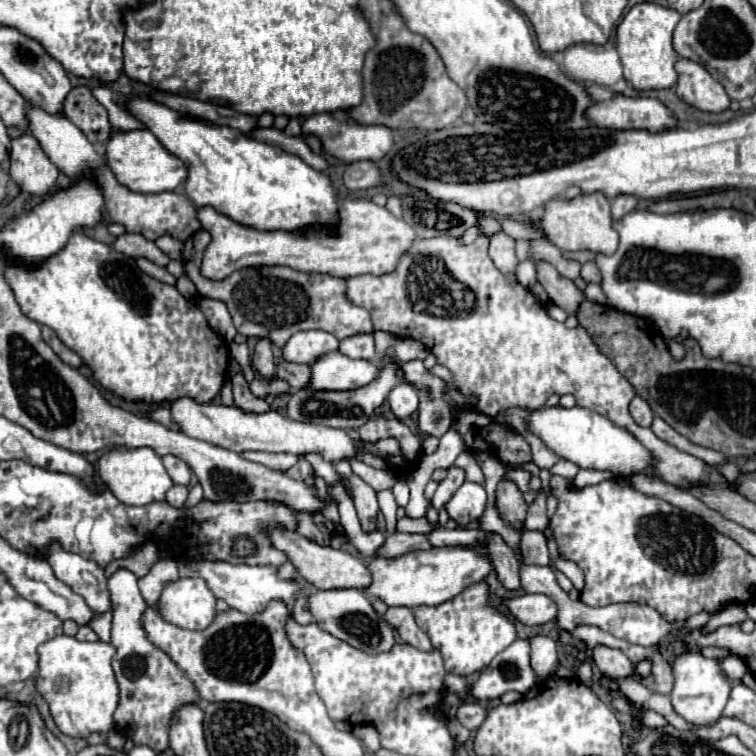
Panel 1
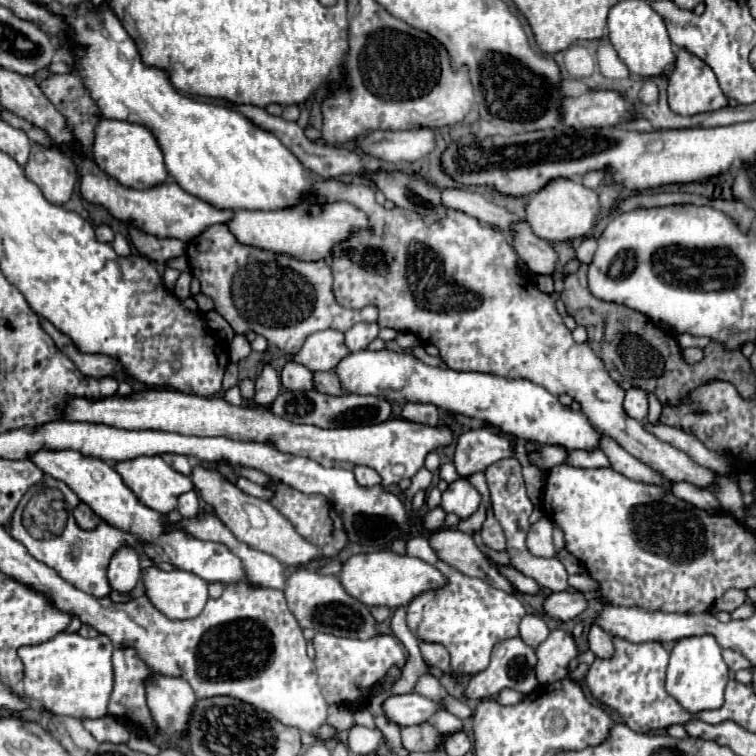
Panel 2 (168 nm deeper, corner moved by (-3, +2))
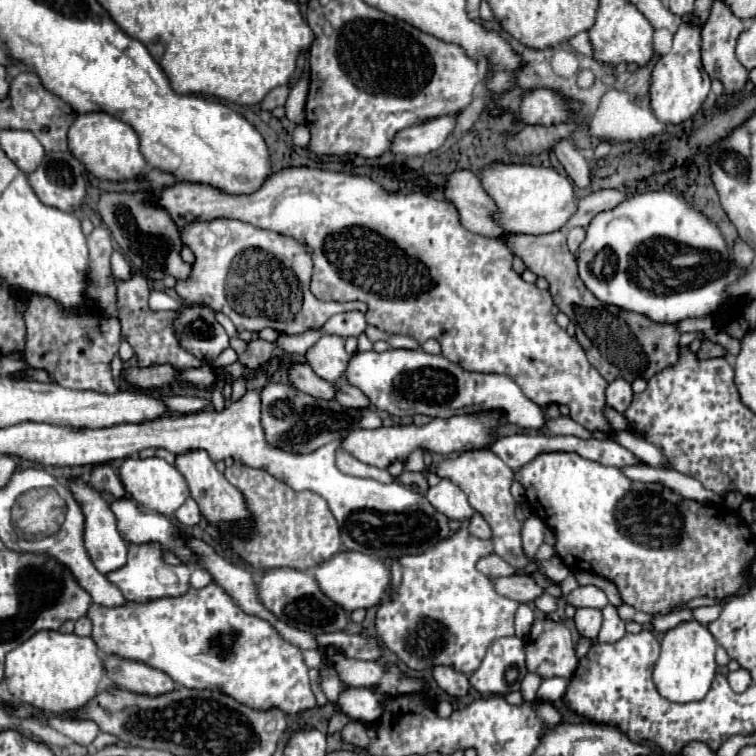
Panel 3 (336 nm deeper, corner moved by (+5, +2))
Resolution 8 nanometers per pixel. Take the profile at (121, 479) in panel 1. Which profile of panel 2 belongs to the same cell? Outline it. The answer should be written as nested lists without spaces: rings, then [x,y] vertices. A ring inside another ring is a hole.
[[[153,455],[153,457],[135,457],[135,459],[129,459],[129,461],[119,461],[117,463],[117,473],[125,479],[125,485],[139,497],[139,501],[155,511],[161,511],[161,513],[169,513],[177,507],[177,497],[181,493],[187,493],[193,489],[193,483],[187,475],[181,475],[177,473],[175,469],[171,469],[159,455]]]

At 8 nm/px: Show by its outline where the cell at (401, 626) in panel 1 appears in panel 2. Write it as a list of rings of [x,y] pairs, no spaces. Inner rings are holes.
[[[419,641],[419,647],[421,647],[421,655],[423,655],[425,663],[429,663],[431,667],[441,669],[445,675],[453,675],[451,665],[449,665],[449,653],[447,653],[447,649],[443,645]]]

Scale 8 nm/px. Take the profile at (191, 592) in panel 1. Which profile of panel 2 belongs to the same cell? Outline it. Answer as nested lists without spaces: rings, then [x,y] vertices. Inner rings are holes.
[[[159,567],[141,569],[145,595],[169,619],[197,617],[209,595],[207,583],[189,571],[163,571]]]

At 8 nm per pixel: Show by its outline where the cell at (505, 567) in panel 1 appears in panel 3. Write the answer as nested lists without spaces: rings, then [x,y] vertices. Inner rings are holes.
[[[475,513],[475,515],[471,517],[469,531],[471,531],[475,537],[479,537],[479,539],[491,539],[491,529],[489,529],[487,521],[485,521],[479,513]]]

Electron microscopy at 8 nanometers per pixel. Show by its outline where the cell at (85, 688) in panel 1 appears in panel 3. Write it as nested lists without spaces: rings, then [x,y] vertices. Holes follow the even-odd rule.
[[[39,631],[9,651],[5,659],[5,683],[15,701],[31,703],[47,713],[77,711],[97,695],[97,687],[105,675],[105,667],[91,637],[73,633]]]

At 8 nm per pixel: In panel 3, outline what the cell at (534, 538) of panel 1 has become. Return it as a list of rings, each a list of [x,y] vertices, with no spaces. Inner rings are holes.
[[[529,515],[523,523],[521,529],[521,537],[523,537],[523,551],[529,559],[535,557],[539,545],[545,541],[545,523],[543,519],[539,519],[537,515]]]

